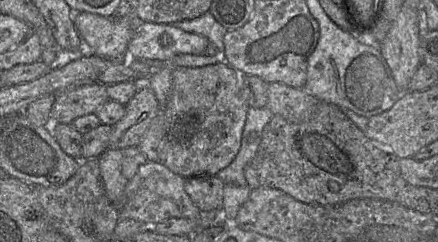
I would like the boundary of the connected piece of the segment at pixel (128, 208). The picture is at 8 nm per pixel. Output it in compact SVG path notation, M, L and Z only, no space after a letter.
M147 160L126 184L124 201L119 209L119 220L134 219L155 225L174 217L198 218L200 210L184 190L185 179L183 176L172 172L161 162Z

